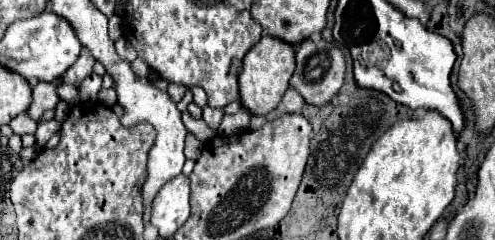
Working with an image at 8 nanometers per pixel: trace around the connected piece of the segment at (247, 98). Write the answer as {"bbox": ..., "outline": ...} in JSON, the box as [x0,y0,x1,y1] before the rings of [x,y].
{"bbox":[239,37,295,115],"outline":[[[261,37],[261,41],[243,57],[243,69],[239,73],[239,103],[251,115],[267,115],[273,111],[283,93],[289,87],[291,73],[295,71],[295,51],[293,45],[287,45],[273,37]]]}

